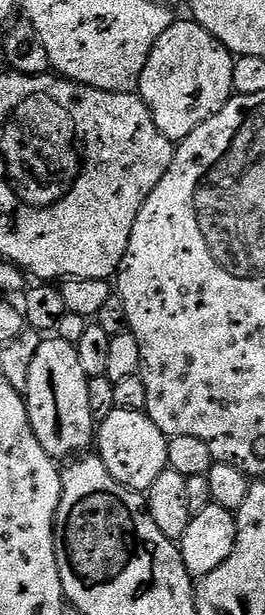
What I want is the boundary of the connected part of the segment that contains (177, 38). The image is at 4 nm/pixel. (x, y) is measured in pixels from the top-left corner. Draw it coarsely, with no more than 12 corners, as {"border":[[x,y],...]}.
{"border":[[193,18],[156,41],[136,88],[172,141],[234,95],[235,56]]}

